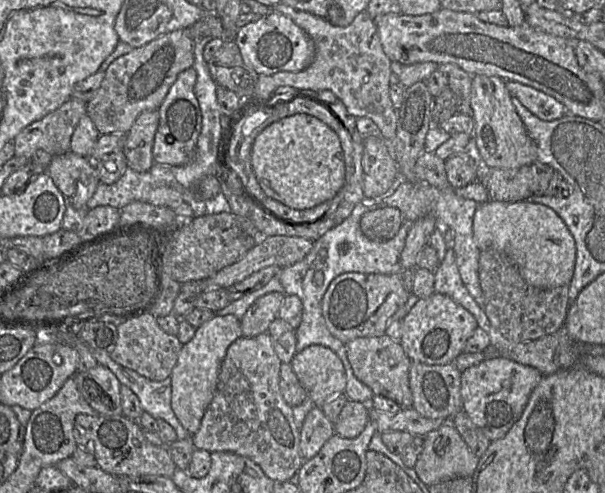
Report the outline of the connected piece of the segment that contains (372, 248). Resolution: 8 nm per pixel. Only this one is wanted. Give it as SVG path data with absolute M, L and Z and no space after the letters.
M358 203L342 223L328 230L314 242L311 251L301 261L282 268L279 275L273 277L262 288L245 294L238 300L229 303L225 308L214 312L217 316L234 315L240 321L249 307L257 299L268 293L278 292L297 296L302 302L303 313L301 323L296 329L296 352L300 352L311 345L322 345L336 353L345 370L345 395L348 400L365 404L370 404L374 393L367 385L356 378L347 357L345 344L328 330L322 315L322 300L330 283L339 275L348 272L387 275L401 273L404 286L409 291L412 290L413 270L403 271L399 260L407 235L414 222L404 219L399 231L386 241L370 240L361 231L360 220L365 213L376 208L378 208L378 205L370 207L366 203Z

